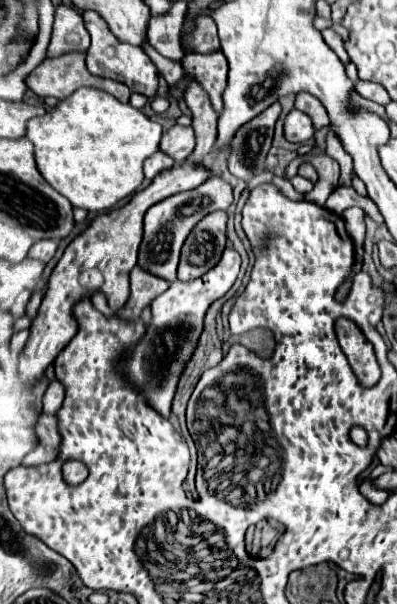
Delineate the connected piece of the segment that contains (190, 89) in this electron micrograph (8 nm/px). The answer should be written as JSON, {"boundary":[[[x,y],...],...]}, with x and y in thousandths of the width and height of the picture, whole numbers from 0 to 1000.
{"boundary":[[[474,136],[469,152],[463,152],[463,169],[484,185],[484,212],[494,219],[494,248],[484,252],[479,268],[509,272],[509,262],[534,248],[544,235],[544,202],[549,189],[539,185],[524,156],[499,136]]]}

